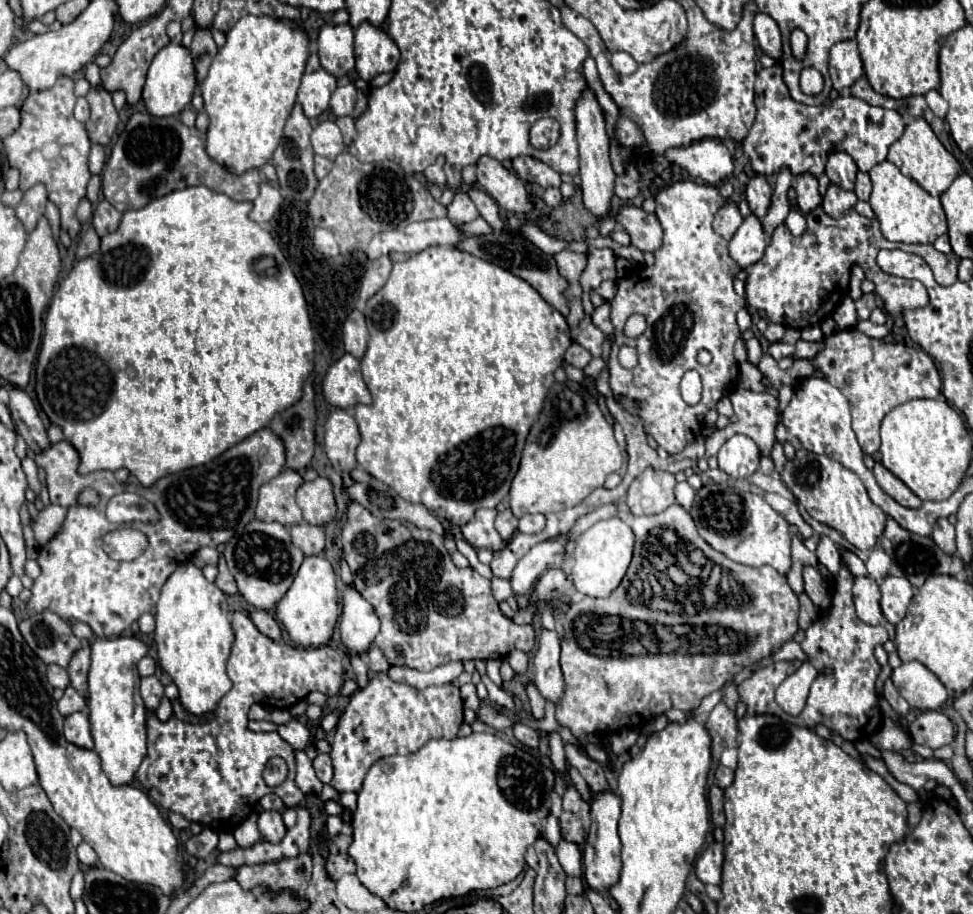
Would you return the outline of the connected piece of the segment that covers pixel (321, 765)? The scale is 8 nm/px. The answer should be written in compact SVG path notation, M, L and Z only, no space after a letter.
M317 755L313 759L313 767L315 767L315 773L317 777L323 781L323 783L329 783L331 777L333 777L333 765L331 765L331 757L329 755Z

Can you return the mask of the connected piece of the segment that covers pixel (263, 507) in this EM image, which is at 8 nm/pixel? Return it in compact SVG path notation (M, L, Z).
M285 469L259 491L257 519L277 521L281 525L299 525L303 521L301 509L295 501L295 491L301 487L303 477L297 471Z

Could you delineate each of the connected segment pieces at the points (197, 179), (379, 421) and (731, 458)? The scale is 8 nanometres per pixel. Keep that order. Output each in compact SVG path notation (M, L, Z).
M147 111L131 115L111 151L107 169L103 169L103 195L121 213L141 209L157 197L193 185L207 185L211 191L237 199L237 189L259 189L259 183L259 169L235 175L217 165L205 151L205 133L197 127L185 127L177 117L157 119Z
M427 247L417 255L411 255L407 261L393 263L393 271L383 285L369 301L365 309L367 329L369 329L369 347L365 357L361 359L361 371L365 385L371 391L373 403L371 405L357 405L355 419L361 429L361 445L357 447L357 461L359 465L371 473L381 483L389 485L399 493L405 501L411 503L423 503L427 509L431 509L439 519L449 521L451 525L465 525L471 521L477 509L489 507L493 509L497 503L501 503L507 493L513 475L517 473L521 451L525 445L525 439L529 435L531 425L537 421L547 391L555 383L555 369L563 365L563 355L571 347L571 335L565 317L551 307L527 281L521 277L509 273L507 269L493 265L485 259L479 259L471 253L465 253L457 247Z
M733 435L717 453L719 469L731 477L745 479L759 469L761 453L747 435Z

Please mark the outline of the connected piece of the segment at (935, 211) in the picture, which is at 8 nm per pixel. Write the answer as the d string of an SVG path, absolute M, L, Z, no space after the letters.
M891 161L877 163L871 171L871 199L869 205L881 225L885 239L903 243L933 243L939 235L947 233L947 219L937 197L931 197L915 179L905 177Z

